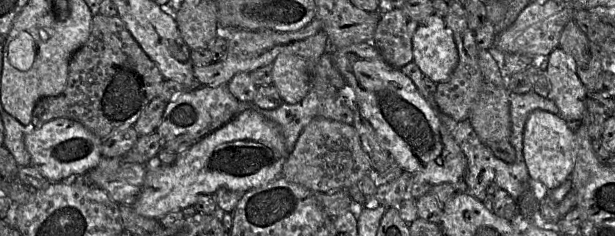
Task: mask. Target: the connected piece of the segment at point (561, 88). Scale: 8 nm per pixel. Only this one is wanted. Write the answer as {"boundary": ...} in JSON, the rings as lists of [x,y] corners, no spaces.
{"boundary":[[[558,47],[551,51],[546,60],[546,76],[550,81],[547,98],[555,102],[559,115],[569,124],[581,123],[586,113],[587,89],[577,74],[574,59]]]}

